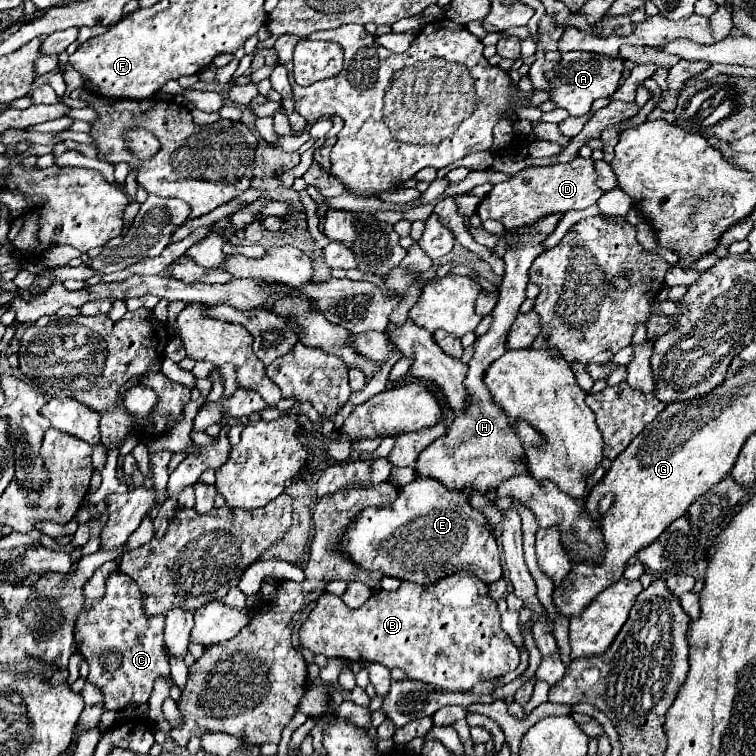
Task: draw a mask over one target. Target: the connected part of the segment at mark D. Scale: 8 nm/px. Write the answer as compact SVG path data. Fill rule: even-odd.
M578 156L568 164L558 166L532 166L514 174L510 180L500 182L492 188L492 192L478 206L478 214L482 220L494 218L500 220L506 228L518 228L522 224L532 224L534 220L552 214L552 212L568 212L568 210L584 210L598 202L602 196L596 186L594 160Z

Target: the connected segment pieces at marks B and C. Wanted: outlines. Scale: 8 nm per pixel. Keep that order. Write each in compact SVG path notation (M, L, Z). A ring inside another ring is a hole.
M456 572L454 576L446 576L442 582L432 586L402 582L394 592L378 590L358 610L346 608L340 596L326 592L320 596L308 620L302 624L300 644L312 654L324 654L326 658L380 662L388 668L400 668L410 680L422 680L442 692L470 692L476 682L504 676L506 672L516 670L520 664L518 648L500 628L500 612L496 602L488 596L488 586L468 572Z
M124 572L110 574L102 600L78 614L74 640L90 666L88 682L102 690L104 710L120 712L130 704L140 706L148 702L154 680L158 676L170 676L162 640L164 618L164 614L148 616L144 612L142 592Z

